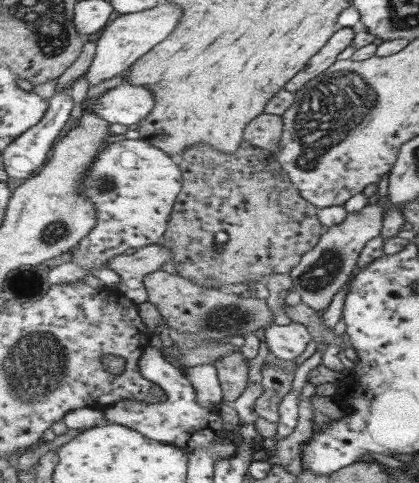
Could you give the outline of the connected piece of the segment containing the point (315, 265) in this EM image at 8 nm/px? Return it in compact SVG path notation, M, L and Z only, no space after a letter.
M376 202L373 205L369 204L361 213L348 214L346 221L340 223L340 225L335 225L334 228L328 229L327 233L322 235L321 241L316 247L306 253L301 263L291 271L290 276L294 291L299 293L301 300L311 309L314 309L316 312L326 312L328 307L330 307L330 303L332 303L332 299L334 299L334 295L348 283L352 271L354 271L356 265L358 265L358 257L360 257L360 253L364 251L366 243L368 243L370 239L374 239L382 234L385 207L389 206L380 206Z

